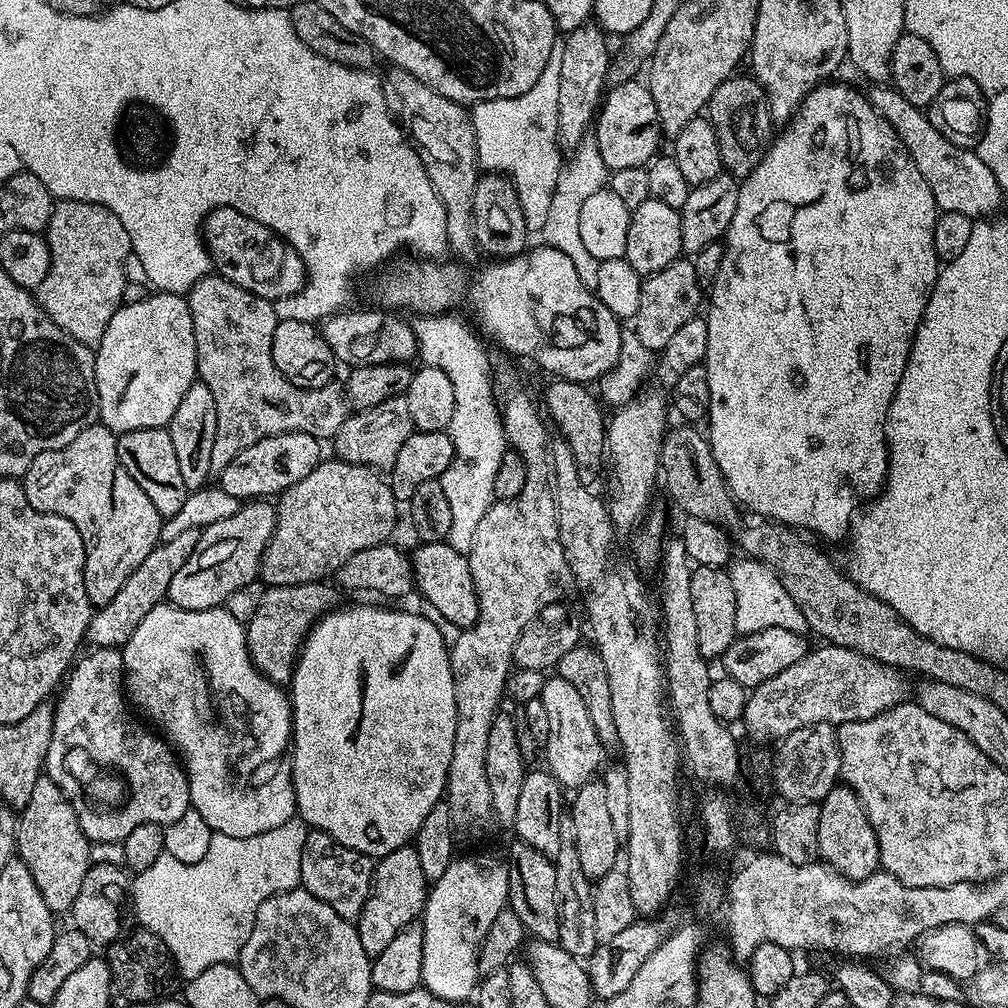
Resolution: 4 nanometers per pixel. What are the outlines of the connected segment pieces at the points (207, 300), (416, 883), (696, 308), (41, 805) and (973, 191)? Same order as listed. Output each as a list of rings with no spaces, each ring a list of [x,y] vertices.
[[[219,274],[203,276],[188,291],[186,299],[188,301],[188,309],[190,310],[190,318],[194,322],[196,374],[199,383],[210,386],[210,394],[214,394],[214,407],[218,409],[218,430],[214,434],[214,447],[212,453],[210,453],[210,470],[213,474],[219,474],[222,470],[226,470],[226,466],[230,466],[230,462],[234,458],[238,458],[238,454],[242,454],[242,450],[246,450],[246,446],[254,446],[254,442],[262,442],[262,438],[270,438],[278,434],[286,434],[287,432],[305,432],[311,436],[315,436],[321,442],[331,441],[332,437],[336,435],[338,426],[342,426],[342,422],[350,415],[348,397],[343,387],[336,382],[328,384],[324,388],[299,388],[298,386],[294,386],[294,382],[287,380],[282,374],[282,370],[278,370],[278,366],[274,366],[272,339],[274,338],[274,330],[278,323],[278,308],[273,301],[262,298],[258,294],[250,294],[250,290],[242,290],[242,286],[234,286],[234,282],[230,282],[225,276]]]
[[[405,846],[390,854],[379,857],[372,874],[372,889],[360,911],[360,919],[355,921],[358,938],[362,938],[362,950],[366,950],[369,958],[375,958],[386,950],[386,946],[402,930],[402,926],[413,923],[423,913],[424,905],[428,902],[430,881],[422,874],[422,865],[415,847]]]
[[[681,258],[670,262],[670,266],[666,266],[654,274],[643,277],[642,295],[640,295],[638,301],[638,314],[634,318],[634,331],[638,342],[642,342],[642,346],[649,348],[652,353],[659,353],[666,346],[666,342],[670,342],[670,337],[685,322],[690,322],[690,318],[694,318],[701,311],[702,296],[700,300],[700,295],[702,295],[702,289],[695,273],[695,266],[693,261],[688,258]]]
[[[41,774],[38,782],[34,782],[30,802],[18,816],[15,855],[26,862],[30,874],[34,874],[42,898],[46,898],[46,906],[50,906],[54,914],[71,913],[74,898],[78,898],[78,890],[82,890],[82,878],[86,878],[94,860],[92,848],[82,826],[78,826],[74,806],[50,777]]]
[[[876,86],[871,90],[873,92],[867,93],[868,101],[878,110],[878,114],[882,114],[882,118],[886,118],[886,122],[890,122],[890,126],[894,126],[894,130],[898,134],[902,146],[910,154],[914,166],[918,166],[922,178],[926,178],[926,186],[930,186],[930,194],[934,194],[934,202],[940,212],[966,214],[973,218],[988,218],[999,213],[996,211],[1000,208],[1000,199],[1005,199],[1006,193],[998,186],[998,178],[994,178],[994,174],[990,174],[990,166],[986,166],[986,162],[982,162],[982,158],[975,150],[954,146],[954,142],[947,140],[931,124],[927,115],[914,106],[914,102],[906,102],[906,98],[902,98],[898,89],[891,86]]]

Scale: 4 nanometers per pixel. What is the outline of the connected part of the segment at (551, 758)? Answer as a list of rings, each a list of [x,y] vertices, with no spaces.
[[[555,674],[545,679],[538,698],[542,706],[546,706],[546,714],[550,718],[550,734],[546,745],[547,771],[551,772],[553,778],[560,783],[561,789],[581,788],[587,780],[593,779],[601,771],[600,759],[606,755],[606,749],[601,744],[598,734],[594,734],[594,722],[590,722],[590,710],[586,710],[586,702],[582,702],[578,690],[574,690],[574,686],[566,682],[566,678]]]

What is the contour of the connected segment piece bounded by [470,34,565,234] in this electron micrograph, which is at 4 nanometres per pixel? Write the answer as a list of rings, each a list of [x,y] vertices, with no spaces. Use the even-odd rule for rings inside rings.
[[[558,34],[541,77],[526,93],[508,99],[490,99],[473,105],[470,115],[481,167],[508,176],[515,186],[529,233],[541,233],[549,213],[564,158],[557,138],[559,79],[564,36]]]

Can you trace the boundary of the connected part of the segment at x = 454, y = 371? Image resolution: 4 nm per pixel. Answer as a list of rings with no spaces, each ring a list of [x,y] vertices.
[[[420,314],[415,319],[411,325],[419,344],[419,359],[427,367],[445,371],[454,385],[454,415],[446,429],[450,442],[454,442],[454,458],[439,481],[450,502],[450,534],[446,543],[467,554],[474,546],[478,522],[486,518],[496,500],[494,478],[506,451],[501,405],[494,387],[494,364],[488,361],[488,354],[480,345],[481,337],[475,331],[472,333],[456,314]]]

